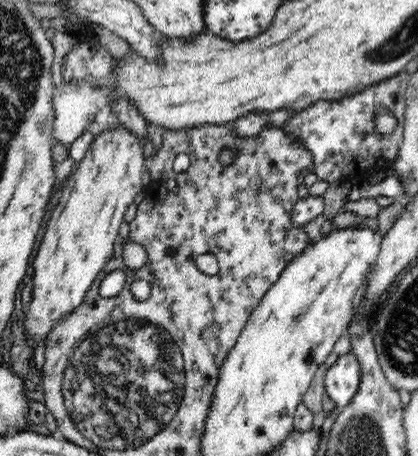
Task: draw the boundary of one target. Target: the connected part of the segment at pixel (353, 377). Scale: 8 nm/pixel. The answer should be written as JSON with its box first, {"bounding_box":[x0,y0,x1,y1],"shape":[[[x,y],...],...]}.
{"bounding_box":[324,351,361,408],"shape":[[[353,351],[340,355],[324,377],[325,389],[335,405],[340,408],[351,403],[351,399],[359,389],[359,383],[361,383],[361,362]]]}

